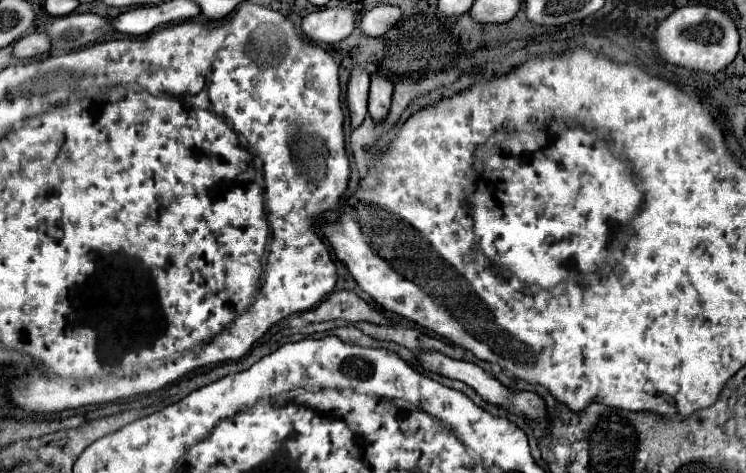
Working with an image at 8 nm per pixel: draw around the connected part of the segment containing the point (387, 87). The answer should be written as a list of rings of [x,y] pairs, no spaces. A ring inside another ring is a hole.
[[[382,73],[370,75],[370,95],[368,95],[368,113],[372,119],[384,119],[390,109],[392,99],[392,81],[386,79]]]

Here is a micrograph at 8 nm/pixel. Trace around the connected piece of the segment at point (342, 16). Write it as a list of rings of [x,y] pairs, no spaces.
[[[324,7],[304,17],[302,31],[310,41],[338,43],[354,31],[356,19],[358,15],[348,7]]]

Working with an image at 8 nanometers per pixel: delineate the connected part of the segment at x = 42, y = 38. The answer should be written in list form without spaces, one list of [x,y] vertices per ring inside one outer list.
[[[30,33],[16,41],[14,45],[14,55],[18,59],[32,59],[38,55],[44,55],[52,49],[52,39],[46,33]]]

